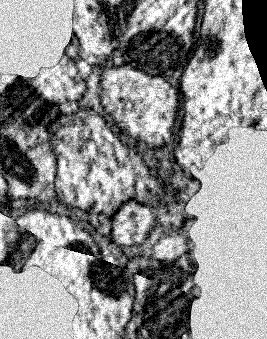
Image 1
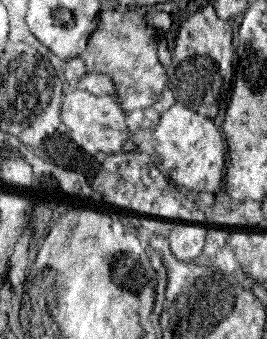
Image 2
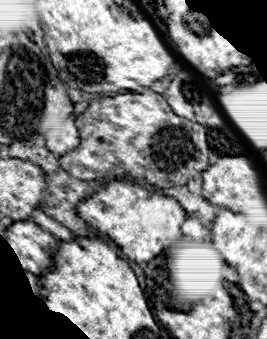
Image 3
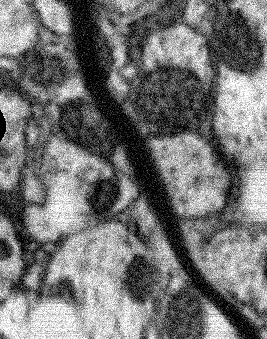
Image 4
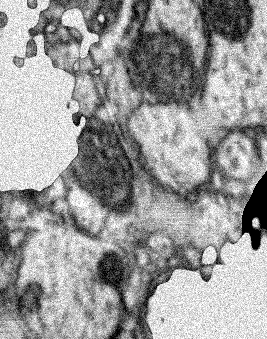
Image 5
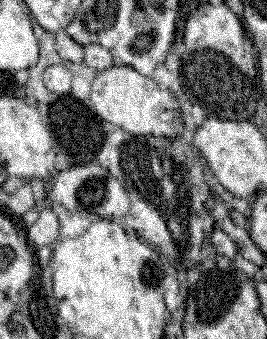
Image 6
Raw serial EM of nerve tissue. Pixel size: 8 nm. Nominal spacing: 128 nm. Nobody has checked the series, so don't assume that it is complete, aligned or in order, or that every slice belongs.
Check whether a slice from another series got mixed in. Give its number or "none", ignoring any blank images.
none

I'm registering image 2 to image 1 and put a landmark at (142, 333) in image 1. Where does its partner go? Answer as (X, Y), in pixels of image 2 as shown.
(166, 334)

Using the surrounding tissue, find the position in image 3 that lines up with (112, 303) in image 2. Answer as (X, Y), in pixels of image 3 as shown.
(74, 36)

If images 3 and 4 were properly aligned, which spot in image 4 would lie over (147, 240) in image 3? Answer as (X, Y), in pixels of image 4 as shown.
(171, 144)

